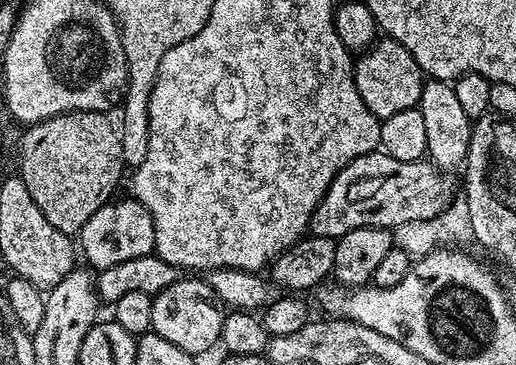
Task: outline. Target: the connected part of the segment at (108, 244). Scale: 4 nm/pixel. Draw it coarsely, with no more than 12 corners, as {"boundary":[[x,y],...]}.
{"boundary":[[135,198],[113,199],[78,233],[93,269],[155,253],[154,222]]}

